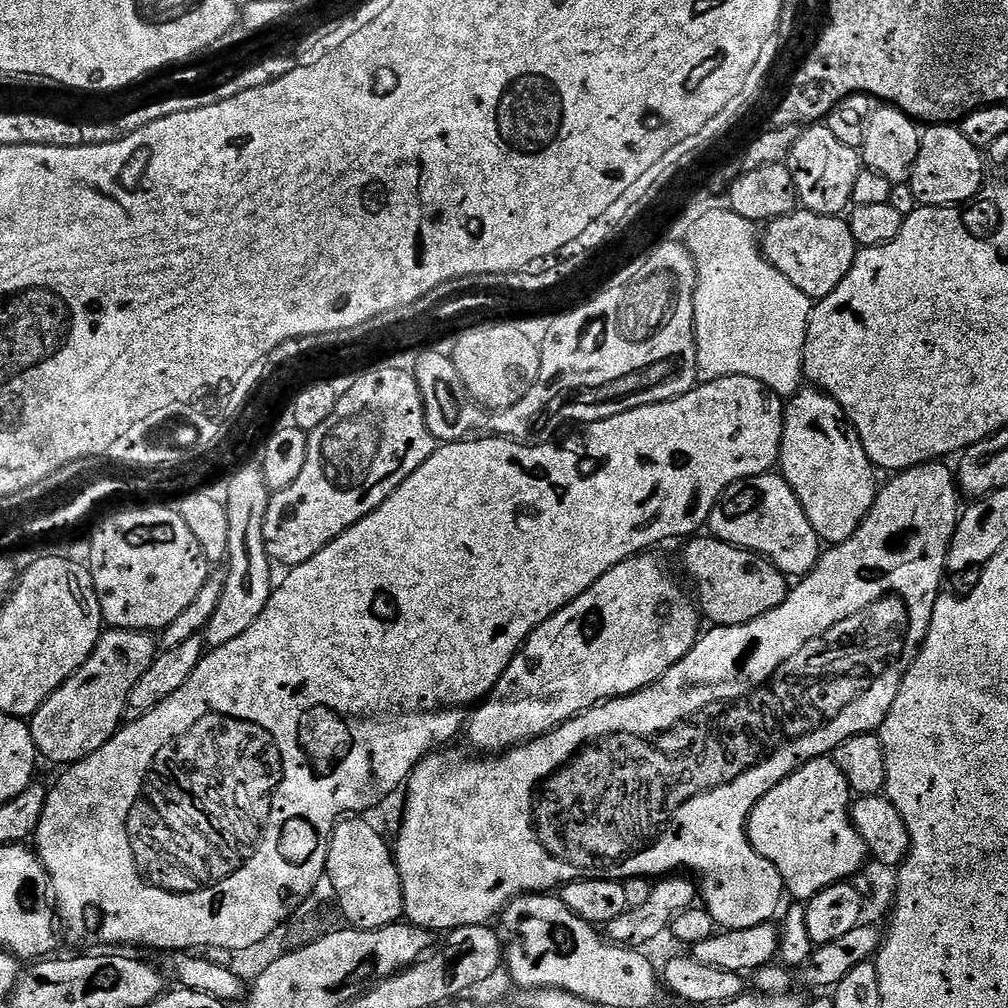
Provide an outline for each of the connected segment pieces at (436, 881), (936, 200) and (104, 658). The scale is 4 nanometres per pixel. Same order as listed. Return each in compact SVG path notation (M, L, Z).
M947 463L920 464L916 468L907 468L905 472L895 473L889 479L892 481L877 491L874 506L868 511L868 517L862 521L860 528L854 530L846 542L831 545L821 555L816 567L797 583L800 585L797 588L795 585L789 591L782 606L762 614L762 618L754 618L754 622L725 628L709 627L709 632L707 629L696 641L696 645L649 688L595 704L593 708L585 710L583 716L567 720L553 732L487 758L459 760L456 756L436 756L440 754L425 756L406 781L408 801L404 804L404 821L400 824L396 844L394 840L396 865L406 897L404 916L407 923L427 928L436 934L447 934L454 928L492 922L518 896L529 893L548 894L575 880L623 882L633 880L636 876L664 878L681 870L685 873L693 872L688 874L698 881L698 896L702 906L721 929L749 928L775 921L781 911L780 899L786 896L784 883L778 870L774 870L774 866L770 866L762 854L753 850L746 831L748 816L766 793L774 790L778 782L794 774L806 762L820 756L831 757L836 747L851 736L875 733L886 722L886 714L890 714L890 706L894 706L894 698L898 698L902 678L915 662L920 653L920 645L930 630L934 606L942 594L940 583L946 577L948 547L954 538L956 523L960 521L962 493L953 469L944 464Z
M937 124L923 129L918 158L912 167L910 181L917 205L929 208L950 208L954 204L966 204L985 187L986 160L981 149L960 133L959 127Z
M108 628L87 662L30 717L37 753L59 766L71 766L106 746L122 727L130 690L138 686L138 678L150 670L157 655L155 635Z

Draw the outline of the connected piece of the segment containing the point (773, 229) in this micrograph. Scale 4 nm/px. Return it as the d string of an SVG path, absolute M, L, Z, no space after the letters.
M797 210L788 216L767 221L765 228L768 229L762 232L764 256L813 302L834 294L834 290L838 290L838 282L842 282L842 278L850 274L850 266L854 266L858 245L847 219L840 216Z

